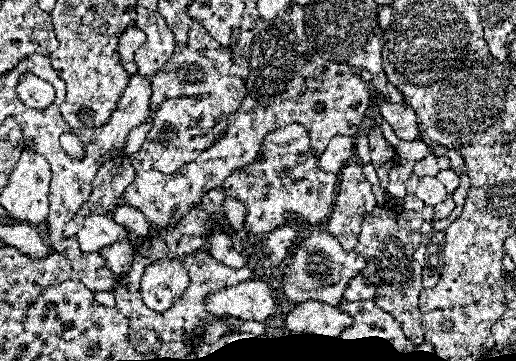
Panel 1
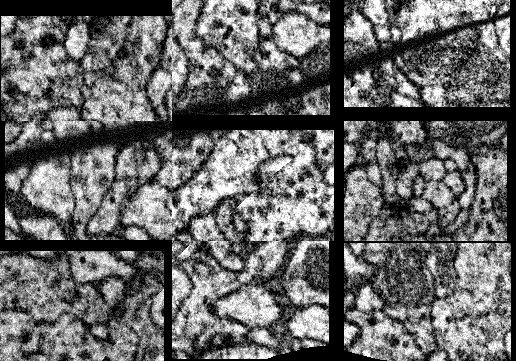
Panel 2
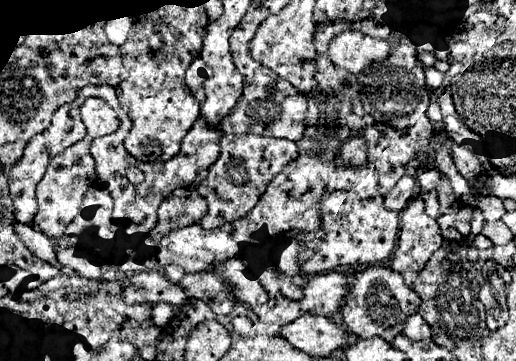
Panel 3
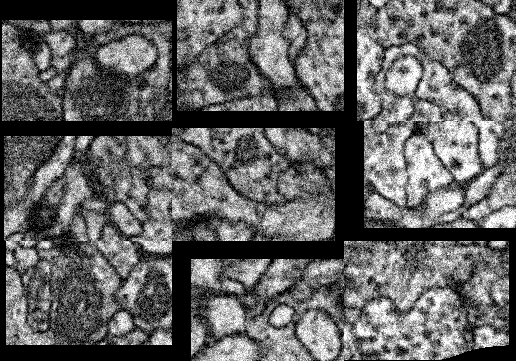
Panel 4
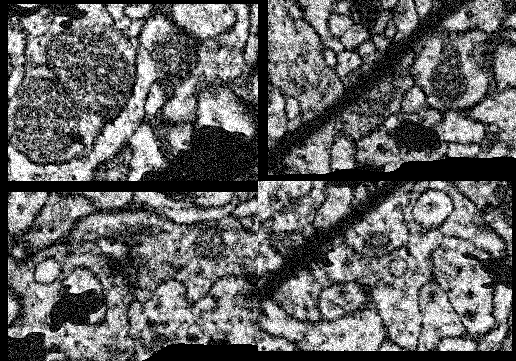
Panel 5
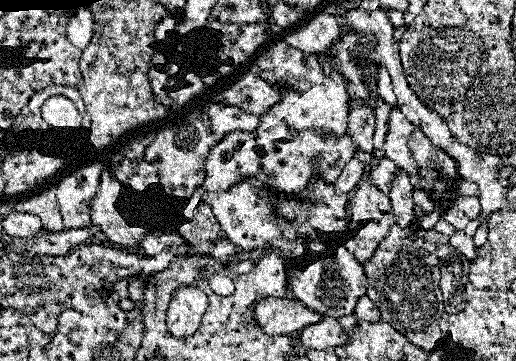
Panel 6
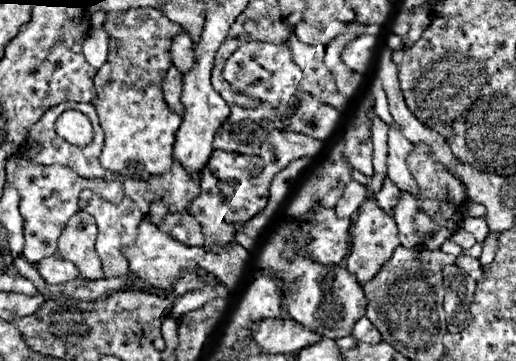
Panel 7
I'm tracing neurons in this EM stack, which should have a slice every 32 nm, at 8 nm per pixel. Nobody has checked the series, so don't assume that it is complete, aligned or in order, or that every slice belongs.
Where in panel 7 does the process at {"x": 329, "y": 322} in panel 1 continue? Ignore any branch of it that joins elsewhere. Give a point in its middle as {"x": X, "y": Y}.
{"x": 324, "y": 356}

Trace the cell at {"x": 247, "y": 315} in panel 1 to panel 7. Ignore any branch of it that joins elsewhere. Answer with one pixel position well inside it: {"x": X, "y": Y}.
{"x": 285, "y": 336}

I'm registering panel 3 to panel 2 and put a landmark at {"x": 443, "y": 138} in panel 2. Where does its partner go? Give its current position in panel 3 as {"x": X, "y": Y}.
{"x": 505, "y": 177}

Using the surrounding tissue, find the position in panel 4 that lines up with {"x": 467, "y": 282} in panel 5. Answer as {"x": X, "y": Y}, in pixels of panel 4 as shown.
{"x": 451, "y": 131}

